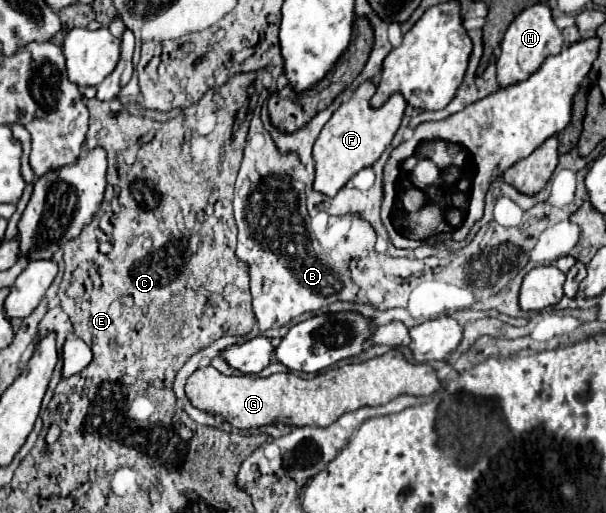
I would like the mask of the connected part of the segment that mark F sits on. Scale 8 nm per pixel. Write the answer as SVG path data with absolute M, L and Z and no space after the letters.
M364 81L348 101L344 101L330 117L330 121L322 127L322 133L318 135L314 143L314 161L316 161L316 181L314 189L334 197L354 173L360 169L372 165L392 143L400 121L404 117L406 99L402 93L392 95L382 107L374 109L370 107L370 97L374 95L376 85L372 81Z

